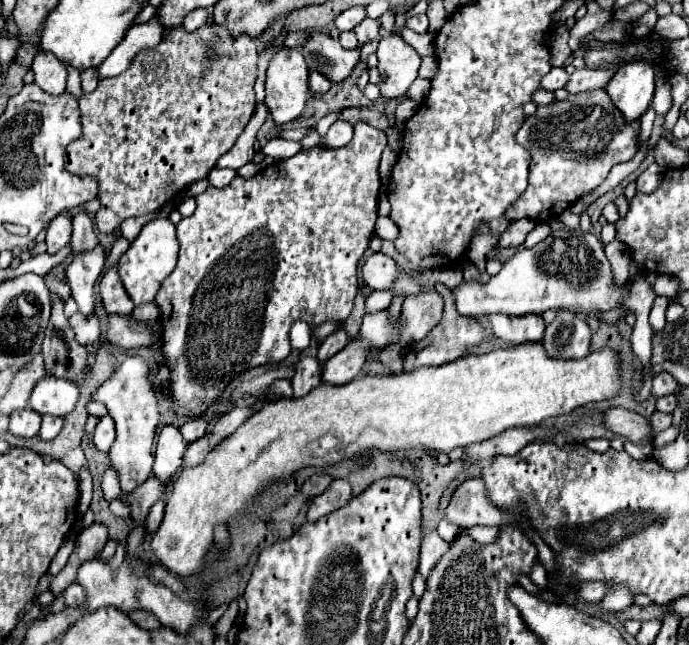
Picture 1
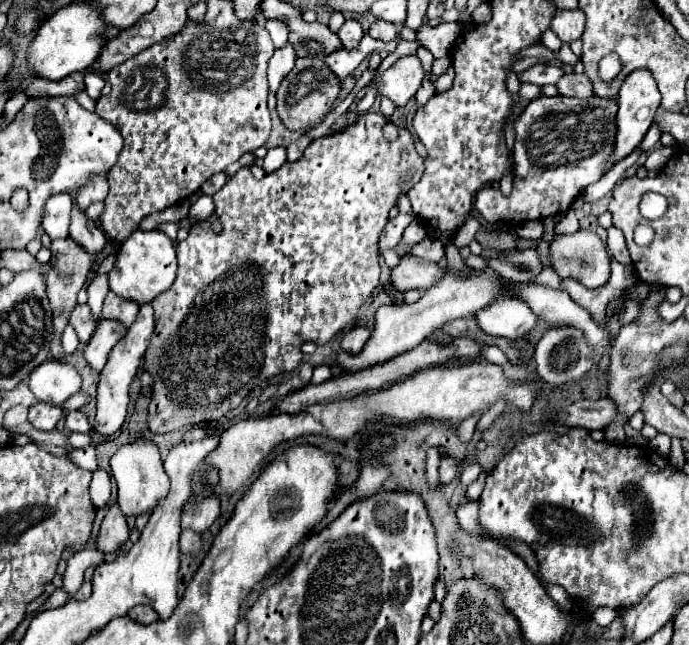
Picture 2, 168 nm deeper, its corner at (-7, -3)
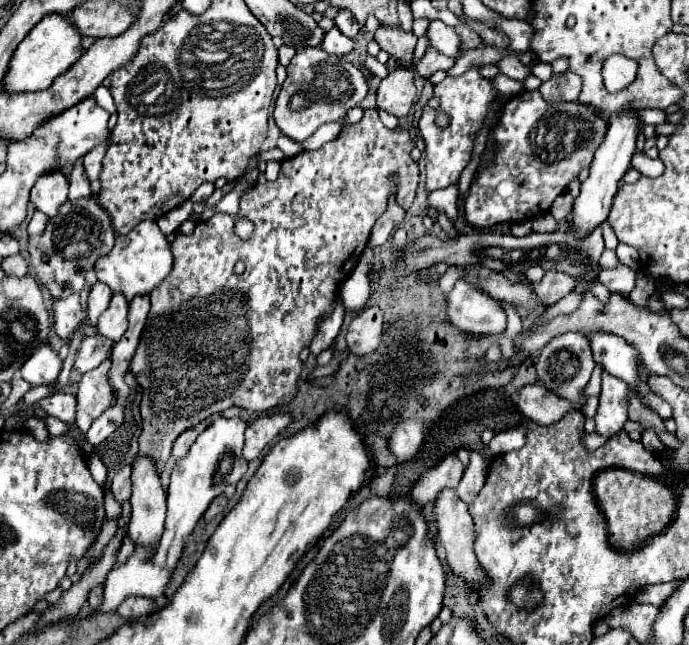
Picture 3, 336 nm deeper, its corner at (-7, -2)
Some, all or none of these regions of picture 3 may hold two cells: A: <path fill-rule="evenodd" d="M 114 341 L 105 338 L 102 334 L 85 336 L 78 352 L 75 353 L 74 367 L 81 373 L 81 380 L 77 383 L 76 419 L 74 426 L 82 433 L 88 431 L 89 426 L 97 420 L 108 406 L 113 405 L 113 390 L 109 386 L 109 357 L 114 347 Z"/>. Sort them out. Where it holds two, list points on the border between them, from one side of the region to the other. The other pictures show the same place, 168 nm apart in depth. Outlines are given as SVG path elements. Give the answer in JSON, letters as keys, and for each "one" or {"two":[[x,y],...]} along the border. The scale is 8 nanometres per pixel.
{"A":{"two":[[108,359],[94,369],[81,375]]}}

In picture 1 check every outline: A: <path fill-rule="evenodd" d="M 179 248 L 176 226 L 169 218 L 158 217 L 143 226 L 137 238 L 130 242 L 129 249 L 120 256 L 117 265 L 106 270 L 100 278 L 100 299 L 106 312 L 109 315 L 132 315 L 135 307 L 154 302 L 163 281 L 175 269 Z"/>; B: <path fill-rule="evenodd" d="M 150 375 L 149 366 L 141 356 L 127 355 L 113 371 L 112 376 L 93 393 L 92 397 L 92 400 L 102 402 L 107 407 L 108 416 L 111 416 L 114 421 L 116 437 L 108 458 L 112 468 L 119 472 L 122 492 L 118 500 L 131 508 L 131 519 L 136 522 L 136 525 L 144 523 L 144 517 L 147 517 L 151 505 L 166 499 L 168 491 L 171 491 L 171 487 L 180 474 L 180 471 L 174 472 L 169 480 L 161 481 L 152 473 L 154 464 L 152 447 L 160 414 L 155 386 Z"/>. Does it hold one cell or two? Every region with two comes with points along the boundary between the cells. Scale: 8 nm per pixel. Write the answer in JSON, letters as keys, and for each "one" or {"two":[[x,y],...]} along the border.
{"A":{"two":[[116,265],[124,290],[135,306]]},"B":{"two":[[152,473],[132,490],[122,491]]}}

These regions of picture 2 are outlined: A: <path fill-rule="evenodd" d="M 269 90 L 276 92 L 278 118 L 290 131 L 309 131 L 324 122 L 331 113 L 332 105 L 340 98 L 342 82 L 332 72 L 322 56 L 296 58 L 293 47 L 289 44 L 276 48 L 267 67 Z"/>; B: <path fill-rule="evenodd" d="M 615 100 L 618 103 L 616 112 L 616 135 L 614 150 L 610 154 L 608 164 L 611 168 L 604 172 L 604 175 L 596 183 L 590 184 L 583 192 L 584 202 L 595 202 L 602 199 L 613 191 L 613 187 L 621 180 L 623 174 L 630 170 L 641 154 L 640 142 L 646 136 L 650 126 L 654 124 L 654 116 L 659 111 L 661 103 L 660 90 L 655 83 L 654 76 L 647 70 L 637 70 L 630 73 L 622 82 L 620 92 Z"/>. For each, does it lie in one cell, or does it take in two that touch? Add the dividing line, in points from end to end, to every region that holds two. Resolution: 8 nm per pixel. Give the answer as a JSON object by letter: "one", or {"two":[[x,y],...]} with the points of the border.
{"A":{"two":[[297,58],[279,84],[276,92]]},"B":{"two":[[638,148],[636,147],[611,166]]}}

